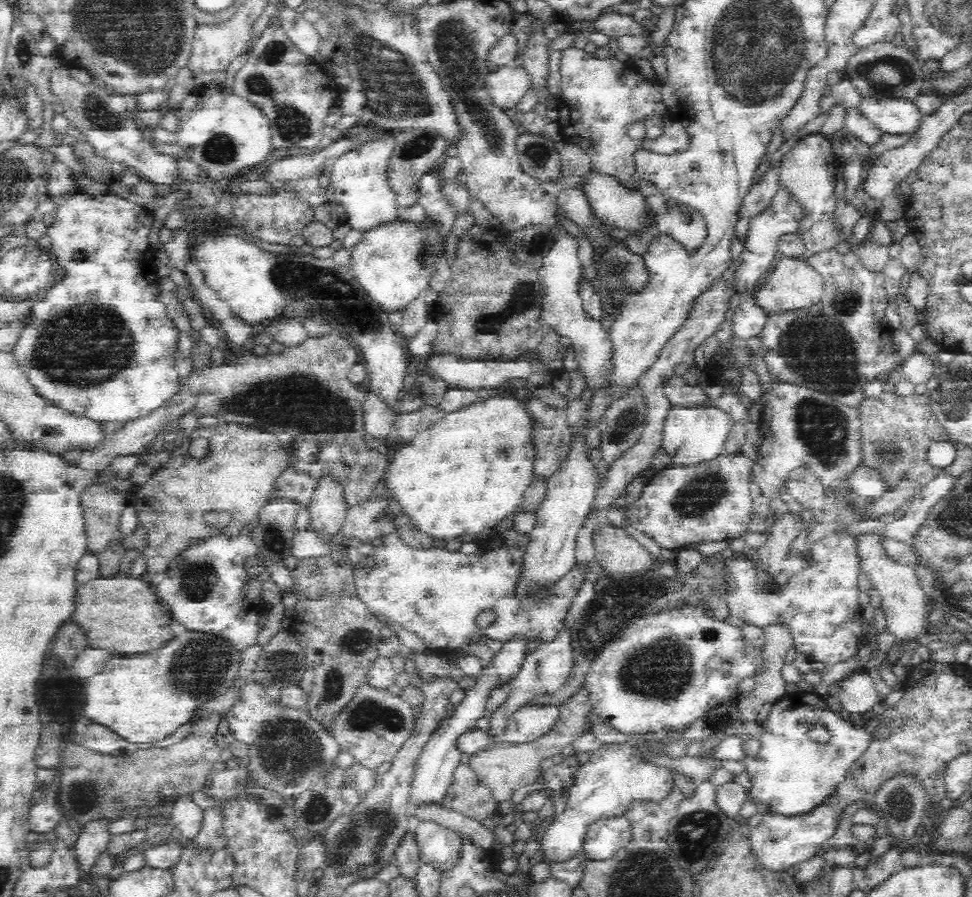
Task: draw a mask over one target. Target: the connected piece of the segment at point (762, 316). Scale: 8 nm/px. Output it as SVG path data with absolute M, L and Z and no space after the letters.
M740 294L739 305L732 313L732 338L740 340L758 336L767 319L767 314L755 303L752 294Z

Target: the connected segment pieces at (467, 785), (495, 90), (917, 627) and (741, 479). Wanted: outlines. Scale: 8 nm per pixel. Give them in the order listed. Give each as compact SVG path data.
M461 763L453 772L451 785L442 802L462 815L482 822L498 814L498 804L491 790L482 787L476 773L467 764Z
M506 65L491 72L486 78L486 89L494 104L507 109L514 108L532 86L532 79L525 67Z
M864 533L858 536L858 555L860 555L861 570L868 576L870 585L880 593L880 604L886 617L886 631L895 640L914 641L919 634L928 631L927 618L931 606L929 598L924 593L915 570L907 565L894 561L882 547L884 536L874 533Z
M744 452L730 455L720 453L712 460L695 465L674 465L656 471L646 482L638 500L630 506L627 520L631 527L655 540L660 548L676 550L690 548L696 543L729 540L742 537L749 532L749 525L754 518L753 500L750 494L750 484L753 482L754 458L744 455Z

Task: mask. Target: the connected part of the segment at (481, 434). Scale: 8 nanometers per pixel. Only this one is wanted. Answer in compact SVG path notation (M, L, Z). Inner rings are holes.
M495 391L487 400L445 413L430 428L390 453L379 490L389 502L399 506L401 514L410 518L416 530L436 540L450 542L466 532L476 536L486 528L494 529L502 518L519 511L525 490L535 476L532 432L531 418L523 402L507 391Z

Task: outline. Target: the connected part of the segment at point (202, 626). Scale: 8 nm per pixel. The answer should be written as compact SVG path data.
M250 535L210 536L205 540L194 540L190 548L172 562L168 572L159 577L153 586L160 604L168 608L171 618L186 627L188 631L198 632L206 637L224 639L234 651L242 653L257 644L261 629L259 616L264 610L261 583L250 578L244 569L246 558L256 556L270 571L271 579L276 582L282 593L292 592L294 577L283 562L272 562L258 554L257 546Z

